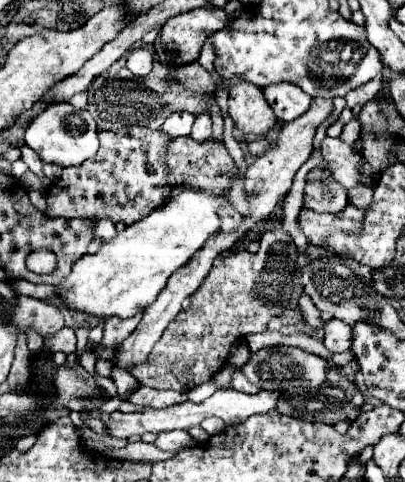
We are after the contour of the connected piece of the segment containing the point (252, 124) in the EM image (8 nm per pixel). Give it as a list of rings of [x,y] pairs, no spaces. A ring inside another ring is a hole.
[[[242,77],[230,79],[228,113],[244,133],[266,133],[278,119],[264,99],[262,89]]]

